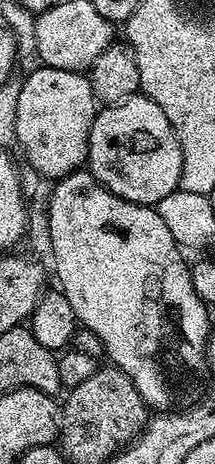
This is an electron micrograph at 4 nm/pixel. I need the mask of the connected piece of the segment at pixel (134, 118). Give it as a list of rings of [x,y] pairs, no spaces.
[[[136,95],[96,112],[89,131],[87,165],[113,195],[138,205],[158,206],[165,195],[179,188],[182,162],[181,143],[165,119],[165,111],[148,97]]]

